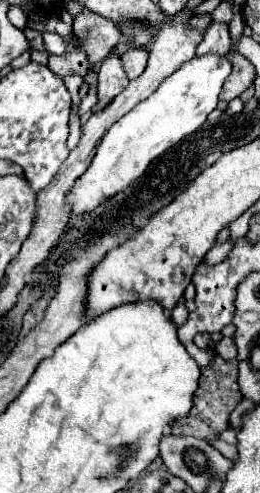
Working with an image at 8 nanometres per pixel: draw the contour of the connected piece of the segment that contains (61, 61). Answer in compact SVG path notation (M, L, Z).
M77 42L71 52L65 52L61 56L49 56L49 70L59 78L73 74L85 78L91 70L91 62L87 62L87 54L83 54L83 46L79 46Z

